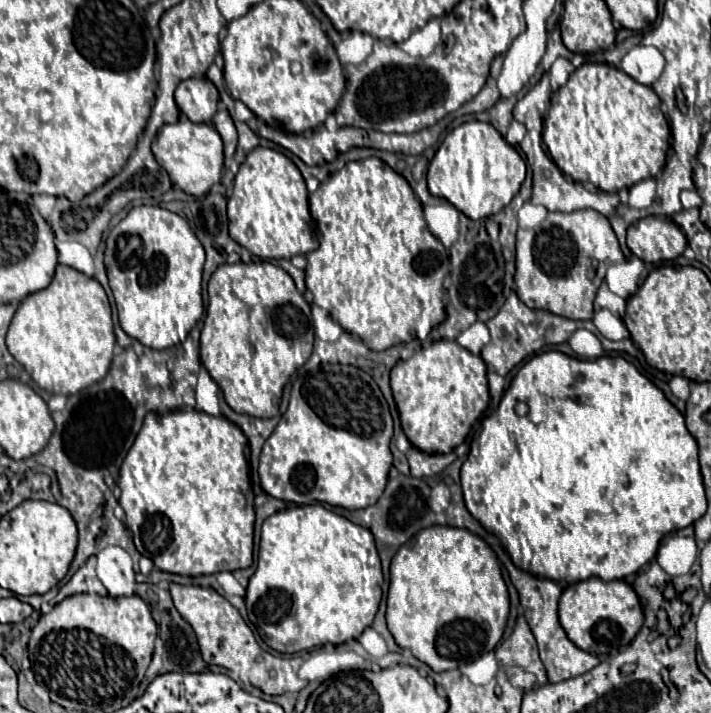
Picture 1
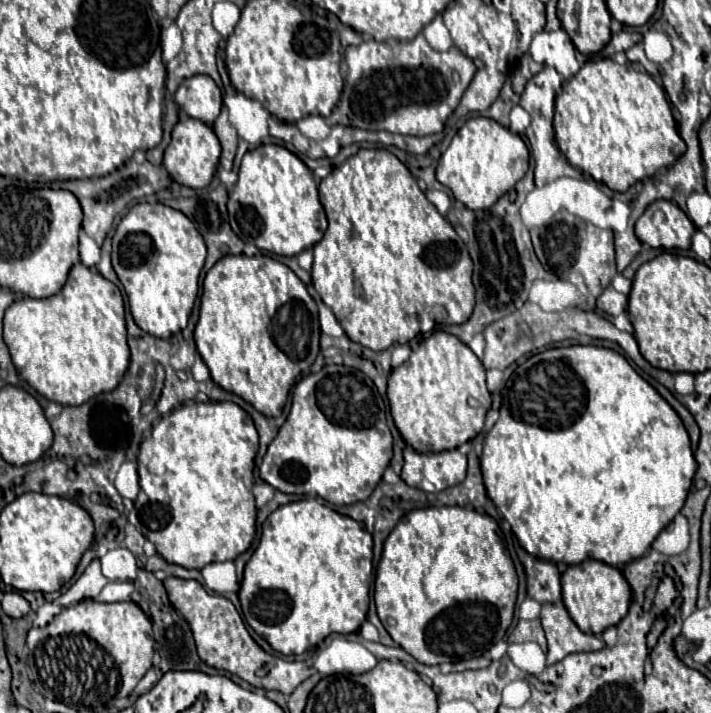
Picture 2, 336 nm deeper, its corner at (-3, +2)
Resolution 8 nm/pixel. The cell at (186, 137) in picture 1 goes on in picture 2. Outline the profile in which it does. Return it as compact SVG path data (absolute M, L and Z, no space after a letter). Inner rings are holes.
M186 117L176 123L172 131L172 141L164 151L164 167L168 169L170 177L176 183L192 187L192 189L208 187L216 173L218 159L220 159L220 141L206 123L192 119L192 117Z

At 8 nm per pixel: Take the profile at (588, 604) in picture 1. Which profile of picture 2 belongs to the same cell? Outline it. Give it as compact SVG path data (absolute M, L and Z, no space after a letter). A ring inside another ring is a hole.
M582 561L578 565L570 565L562 573L562 601L566 605L572 621L584 631L600 635L606 627L618 625L620 619L628 613L630 605L630 585L624 579L622 571L606 565L602 561Z

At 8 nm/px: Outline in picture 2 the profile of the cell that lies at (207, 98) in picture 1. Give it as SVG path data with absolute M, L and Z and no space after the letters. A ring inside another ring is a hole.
M208 75L184 79L174 95L178 107L194 119L212 125L222 109L222 93Z

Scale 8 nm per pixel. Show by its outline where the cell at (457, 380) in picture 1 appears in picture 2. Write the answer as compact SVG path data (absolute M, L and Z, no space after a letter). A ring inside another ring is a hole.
M436 331L428 338L416 337L406 344L411 348L408 361L392 367L392 373L388 377L390 413L404 441L420 453L430 453L430 451L456 449L462 443L474 439L484 429L486 411L490 409L490 393L486 389L486 377L484 377L486 367L482 365L482 361L456 335L444 331Z

